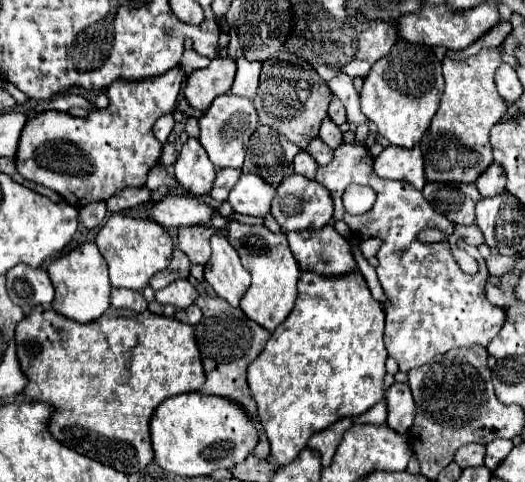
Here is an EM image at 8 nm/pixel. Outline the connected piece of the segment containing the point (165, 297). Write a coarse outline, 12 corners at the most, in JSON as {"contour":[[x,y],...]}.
{"contour":[[183,279],[155,291],[159,303],[193,305],[197,289]]}

